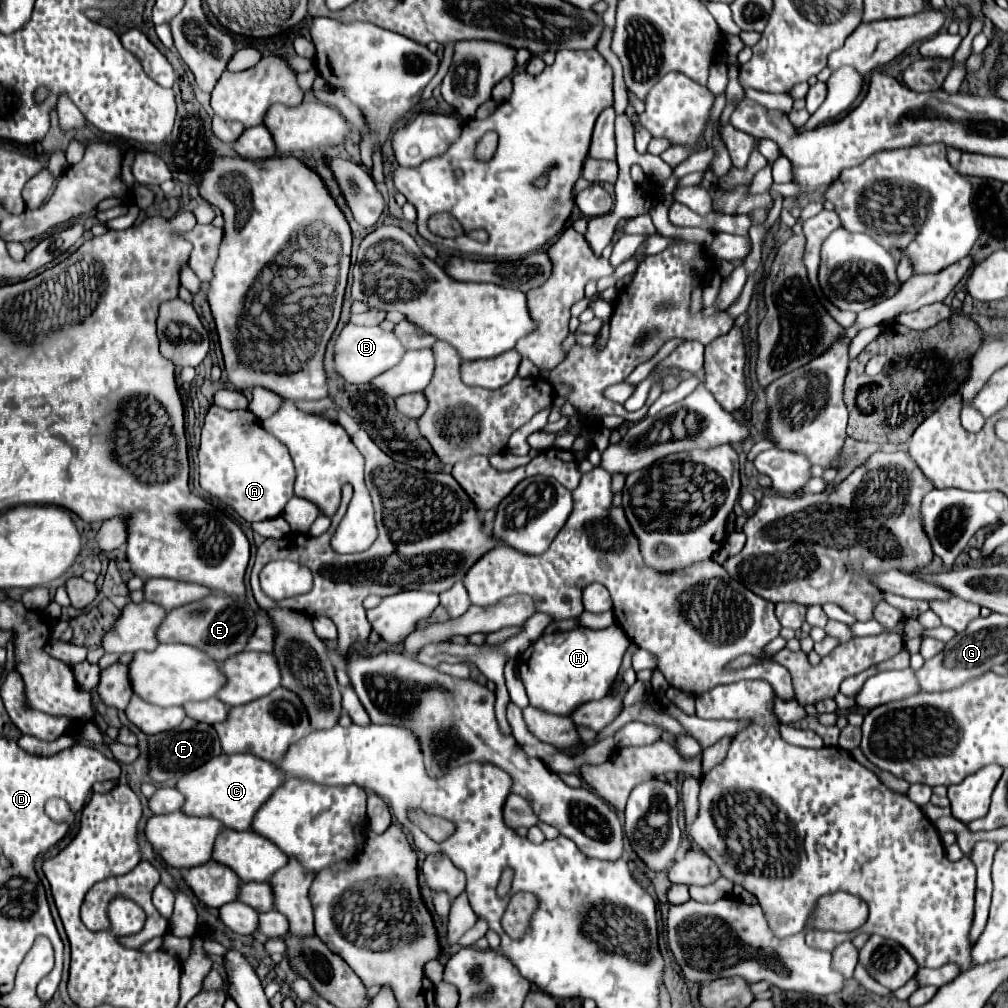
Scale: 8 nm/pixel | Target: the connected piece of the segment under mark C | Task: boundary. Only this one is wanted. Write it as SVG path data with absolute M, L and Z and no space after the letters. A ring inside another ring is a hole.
M221 754L207 764L183 774L175 788L183 792L185 802L181 812L187 816L207 816L219 820L227 828L247 830L251 828L255 812L261 804L283 784L283 774L275 764L259 760L253 754Z

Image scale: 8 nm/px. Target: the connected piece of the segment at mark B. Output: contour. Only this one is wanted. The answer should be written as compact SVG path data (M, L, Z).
M347 324L335 340L333 364L335 364L337 374L343 380L347 380L351 384L365 384L365 382L371 382L377 374L399 364L403 354L405 354L405 348L401 346L401 342L397 340L397 336L393 332L385 332L379 326Z

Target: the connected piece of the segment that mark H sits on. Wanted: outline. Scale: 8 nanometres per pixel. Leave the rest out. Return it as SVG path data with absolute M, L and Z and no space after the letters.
M617 624L603 630L573 628L539 638L531 648L527 648L527 652L523 652L523 656L517 658L519 676L525 684L531 706L551 714L569 716L577 706L605 698L607 690L615 682L621 658L629 644L631 640Z

